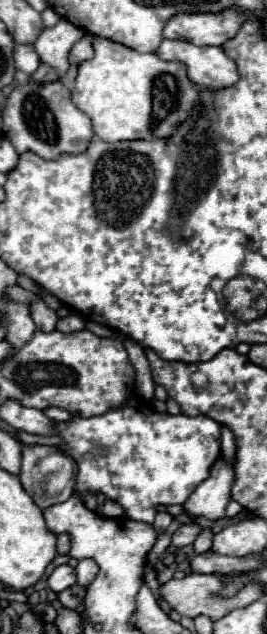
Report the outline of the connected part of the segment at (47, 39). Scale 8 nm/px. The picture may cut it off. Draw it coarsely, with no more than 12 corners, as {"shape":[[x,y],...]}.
{"shape":[[62,18],[42,30],[34,48],[40,62],[62,76],[68,52],[84,36],[82,28]]}

